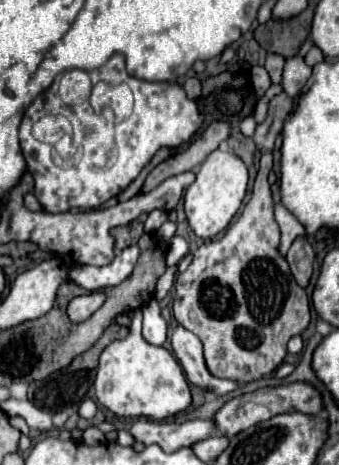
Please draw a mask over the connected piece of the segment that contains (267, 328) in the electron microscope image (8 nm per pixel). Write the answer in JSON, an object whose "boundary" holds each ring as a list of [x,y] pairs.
{"boundary":[[[281,93],[269,101],[267,117],[257,125],[253,135],[261,153],[261,169],[249,203],[241,217],[227,227],[223,237],[205,241],[193,251],[191,265],[185,273],[179,273],[175,285],[173,317],[201,339],[207,369],[215,377],[237,383],[249,383],[275,371],[287,355],[287,341],[303,333],[311,319],[309,297],[295,283],[285,257],[277,251],[279,225],[273,219],[273,199],[267,183],[275,139],[289,111],[289,95]]]}

